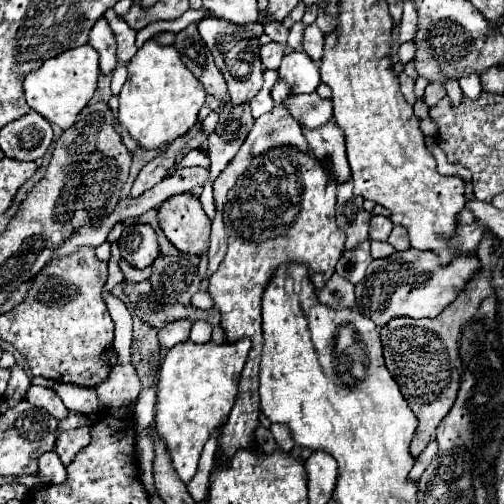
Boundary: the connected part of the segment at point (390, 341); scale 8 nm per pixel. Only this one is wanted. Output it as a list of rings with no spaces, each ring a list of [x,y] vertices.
[[[486,231],[478,249],[477,256],[480,259],[481,271],[477,273],[467,284],[465,291],[449,305],[445,307],[437,317],[433,319],[411,319],[411,317],[399,317],[391,319],[391,323],[381,327],[381,343],[383,343],[383,355],[385,355],[385,365],[393,379],[397,381],[403,397],[407,399],[409,407],[419,419],[417,433],[411,443],[411,453],[417,457],[427,443],[431,441],[431,435],[435,435],[437,425],[445,419],[449,409],[455,403],[459,383],[461,383],[461,361],[457,353],[457,339],[459,339],[459,329],[465,321],[469,321],[481,299],[493,295],[491,287],[492,275],[492,253],[493,234]]]

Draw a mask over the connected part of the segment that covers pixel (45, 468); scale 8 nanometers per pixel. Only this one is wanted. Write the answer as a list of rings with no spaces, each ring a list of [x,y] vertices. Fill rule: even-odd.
[[[49,451],[49,453],[43,453],[39,459],[37,459],[37,477],[43,479],[43,483],[51,485],[51,483],[63,483],[63,479],[67,477],[65,473],[65,465],[61,463],[59,455],[55,455],[55,451]]]

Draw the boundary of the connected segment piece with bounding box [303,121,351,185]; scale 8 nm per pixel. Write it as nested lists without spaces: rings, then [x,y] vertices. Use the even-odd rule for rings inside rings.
[[[333,121],[313,131],[307,129],[303,131],[303,135],[309,141],[315,159],[323,161],[327,171],[335,177],[337,185],[343,185],[347,179],[351,179],[351,171],[345,155],[345,137],[343,131],[335,127]]]

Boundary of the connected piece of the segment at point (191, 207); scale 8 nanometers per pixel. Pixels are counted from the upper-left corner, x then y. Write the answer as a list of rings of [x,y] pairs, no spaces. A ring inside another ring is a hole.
[[[183,193],[163,201],[159,207],[159,223],[167,239],[179,251],[191,255],[207,251],[211,221],[199,203],[199,197]]]

